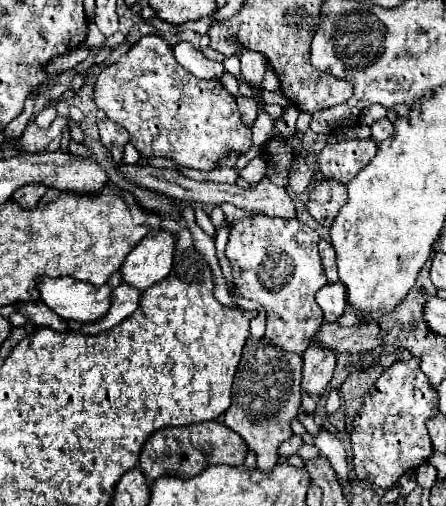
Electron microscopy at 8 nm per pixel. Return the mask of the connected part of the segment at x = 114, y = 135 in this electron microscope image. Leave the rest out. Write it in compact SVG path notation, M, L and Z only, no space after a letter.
M104 120L104 122L98 124L98 128L108 128L108 134L102 134L102 136L100 136L106 148L110 148L112 144L120 144L120 146L128 144L128 132L126 132L122 126L116 126L114 122Z

